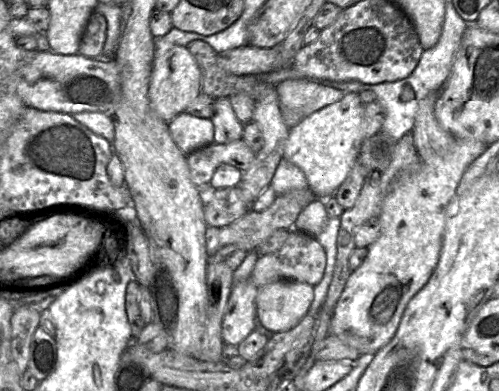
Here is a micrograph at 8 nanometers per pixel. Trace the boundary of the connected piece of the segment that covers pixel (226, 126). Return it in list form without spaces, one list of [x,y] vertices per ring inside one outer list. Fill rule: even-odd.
[[[228,97],[215,99],[214,115],[210,118],[214,125],[214,142],[227,144],[242,140],[243,124],[236,116]]]

